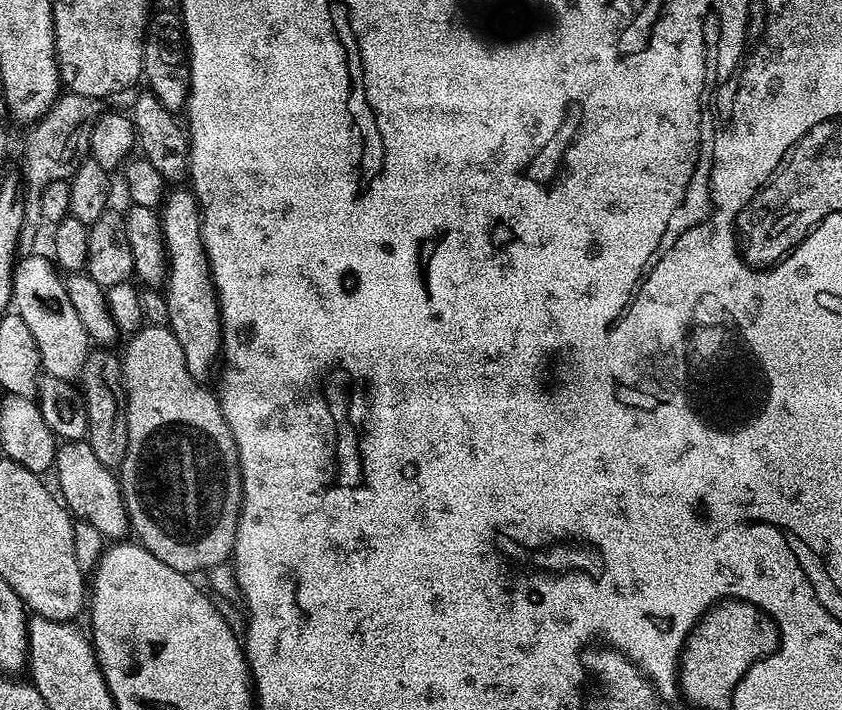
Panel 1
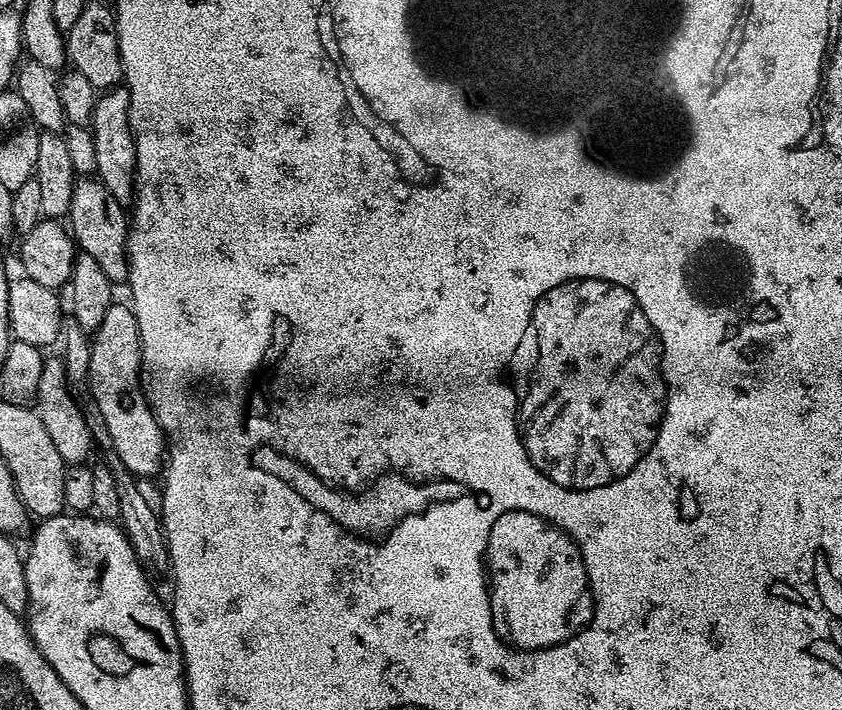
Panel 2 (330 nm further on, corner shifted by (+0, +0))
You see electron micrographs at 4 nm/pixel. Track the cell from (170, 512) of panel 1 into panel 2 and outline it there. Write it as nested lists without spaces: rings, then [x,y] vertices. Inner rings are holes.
[[[114,302],[106,310],[106,318],[102,318],[102,326],[98,326],[90,340],[91,352],[89,354],[88,392],[100,411],[100,420],[108,431],[108,440],[116,451],[116,456],[129,468],[131,475],[136,478],[152,476],[161,471],[166,460],[166,441],[164,431],[152,415],[148,401],[138,391],[138,377],[142,371],[140,363],[140,335],[138,322],[134,318],[131,307],[127,303]]]

